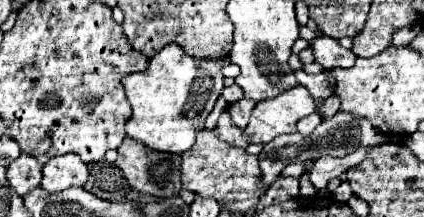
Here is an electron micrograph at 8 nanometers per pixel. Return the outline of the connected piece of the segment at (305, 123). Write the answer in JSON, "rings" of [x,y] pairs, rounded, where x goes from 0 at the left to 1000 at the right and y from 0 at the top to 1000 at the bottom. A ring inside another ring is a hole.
{"rings":[[[738,516],[733,535],[724,535],[700,562],[700,608],[705,608],[710,627],[729,627],[752,571],[757,571],[757,544],[752,544],[748,516]]]}

